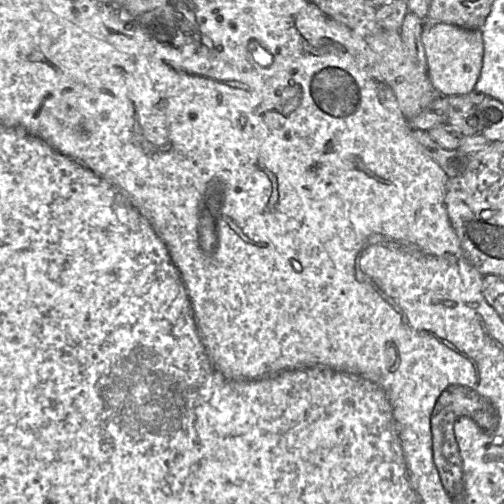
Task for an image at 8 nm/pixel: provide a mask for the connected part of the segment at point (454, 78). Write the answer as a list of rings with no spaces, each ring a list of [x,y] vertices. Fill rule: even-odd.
[[[424,22],[421,39],[427,60],[427,73],[438,94],[465,96],[472,92],[483,64],[484,45],[481,31],[445,23]]]

